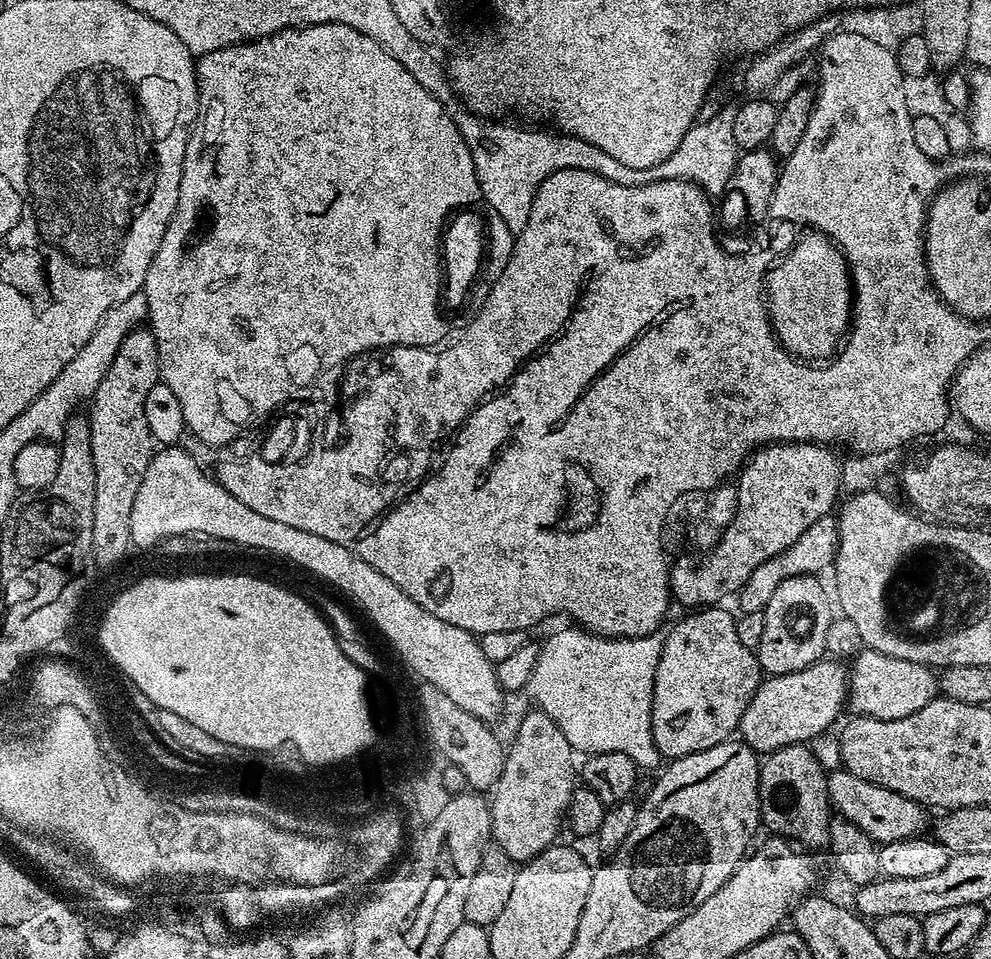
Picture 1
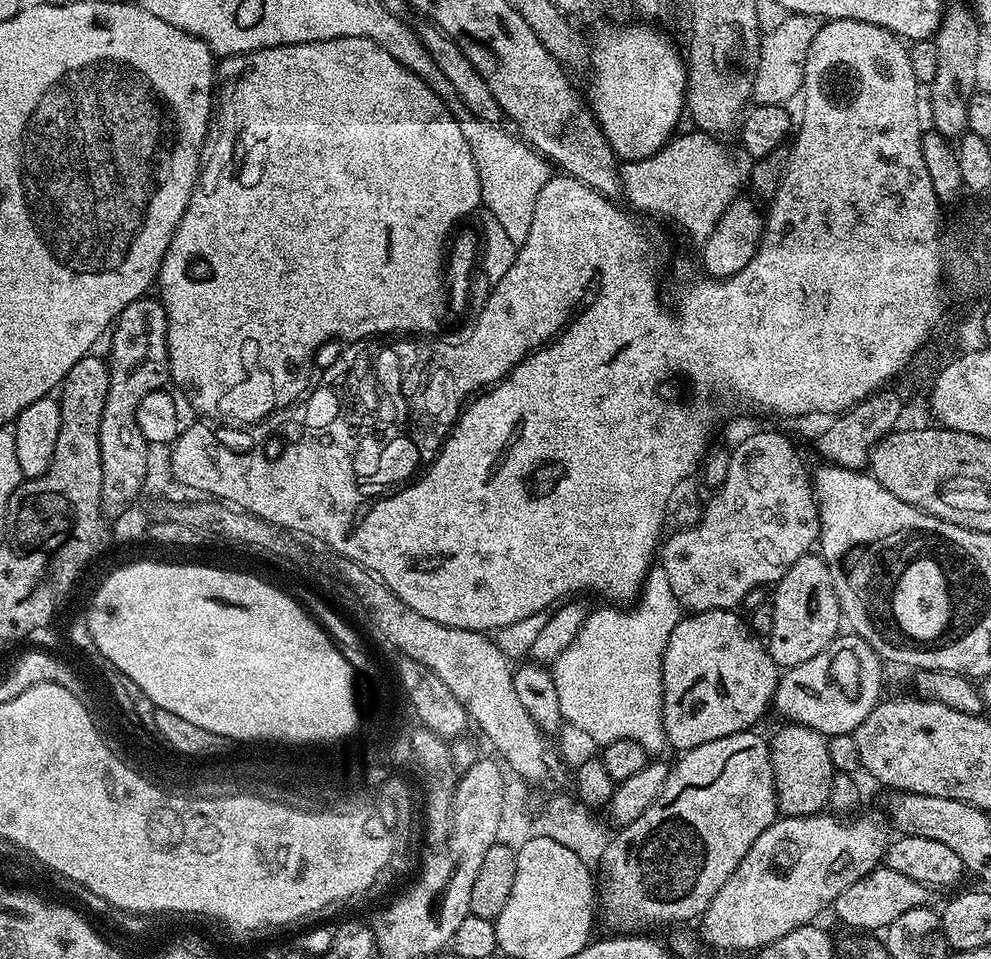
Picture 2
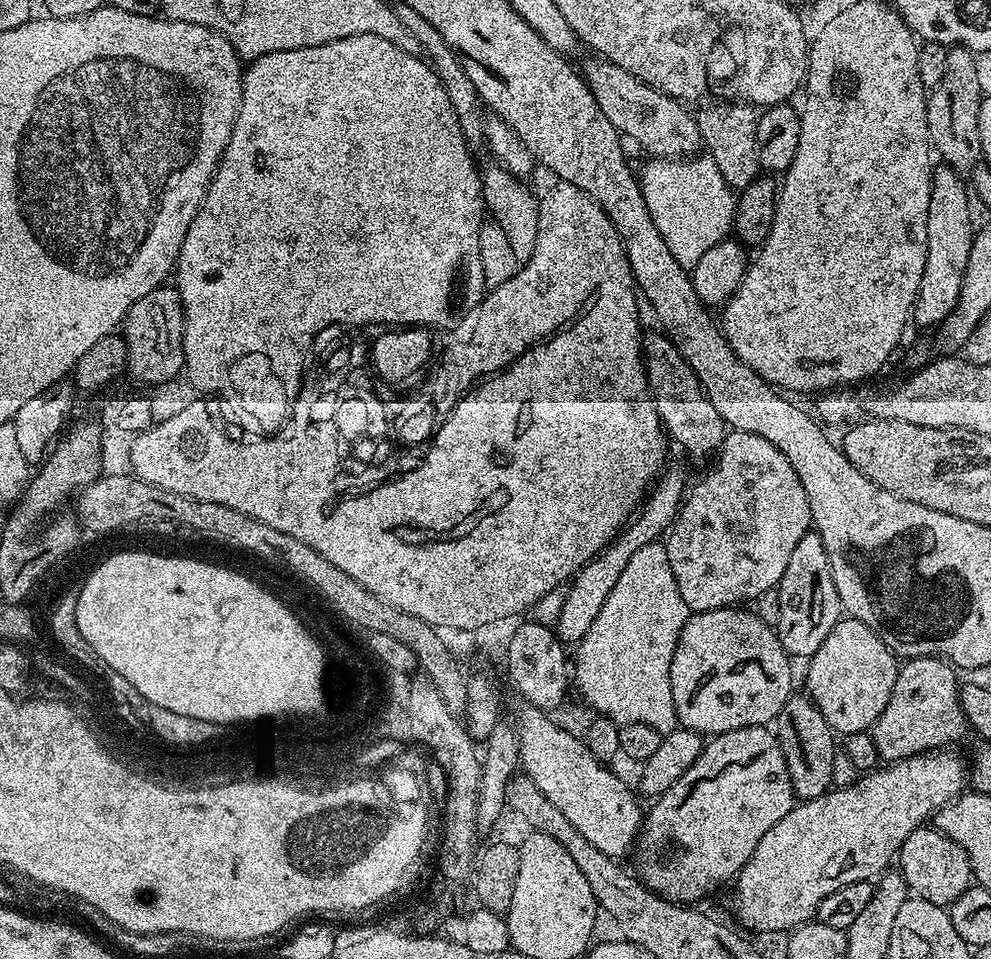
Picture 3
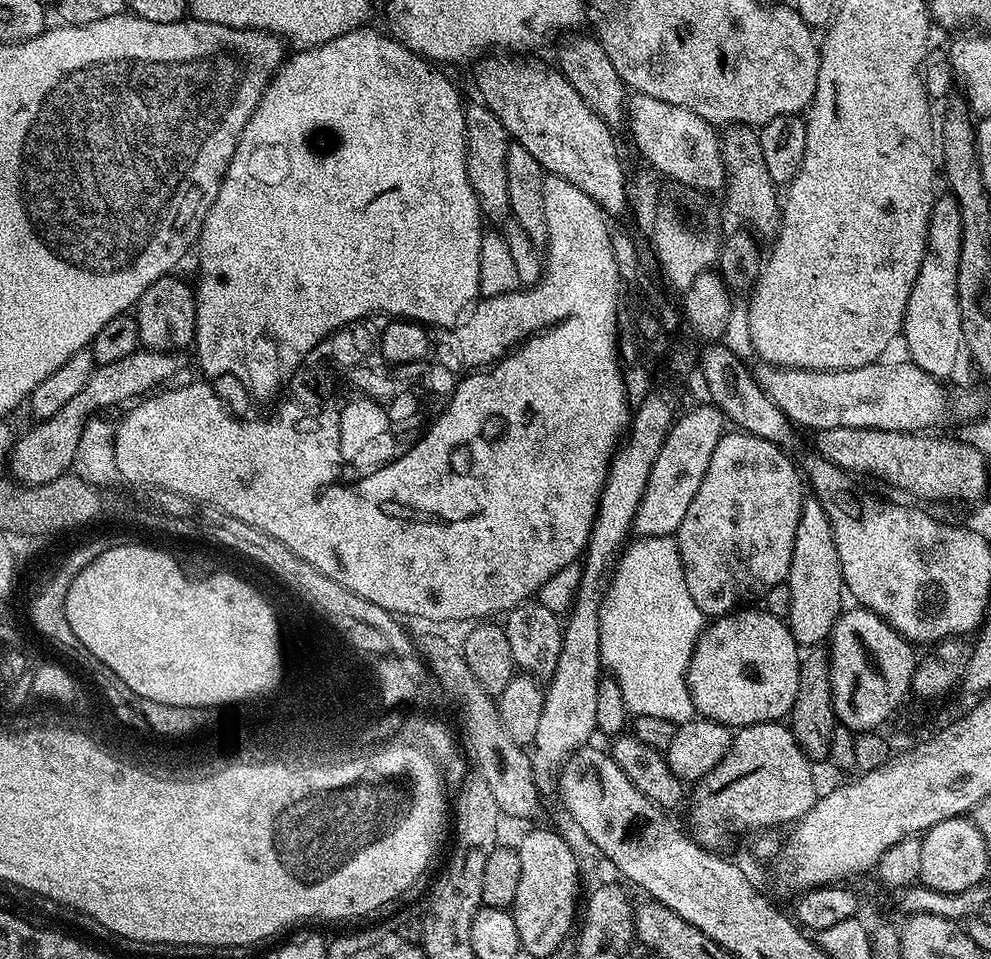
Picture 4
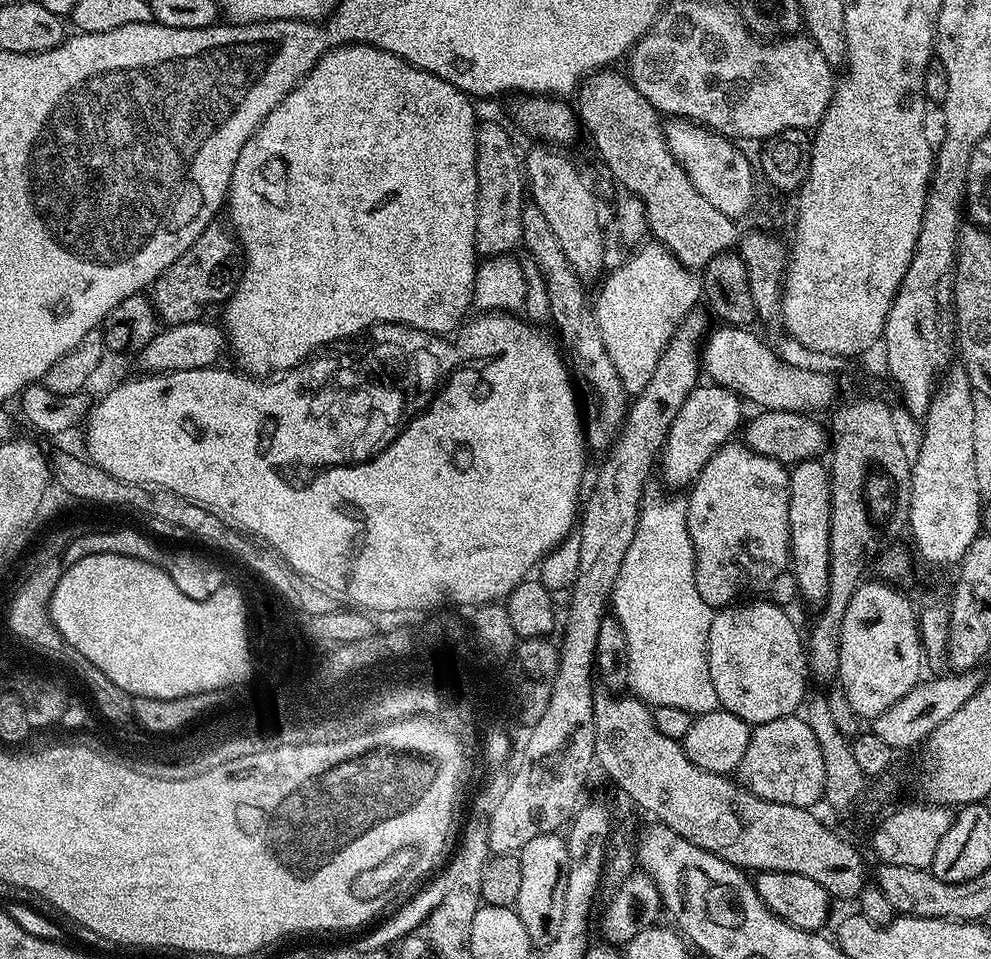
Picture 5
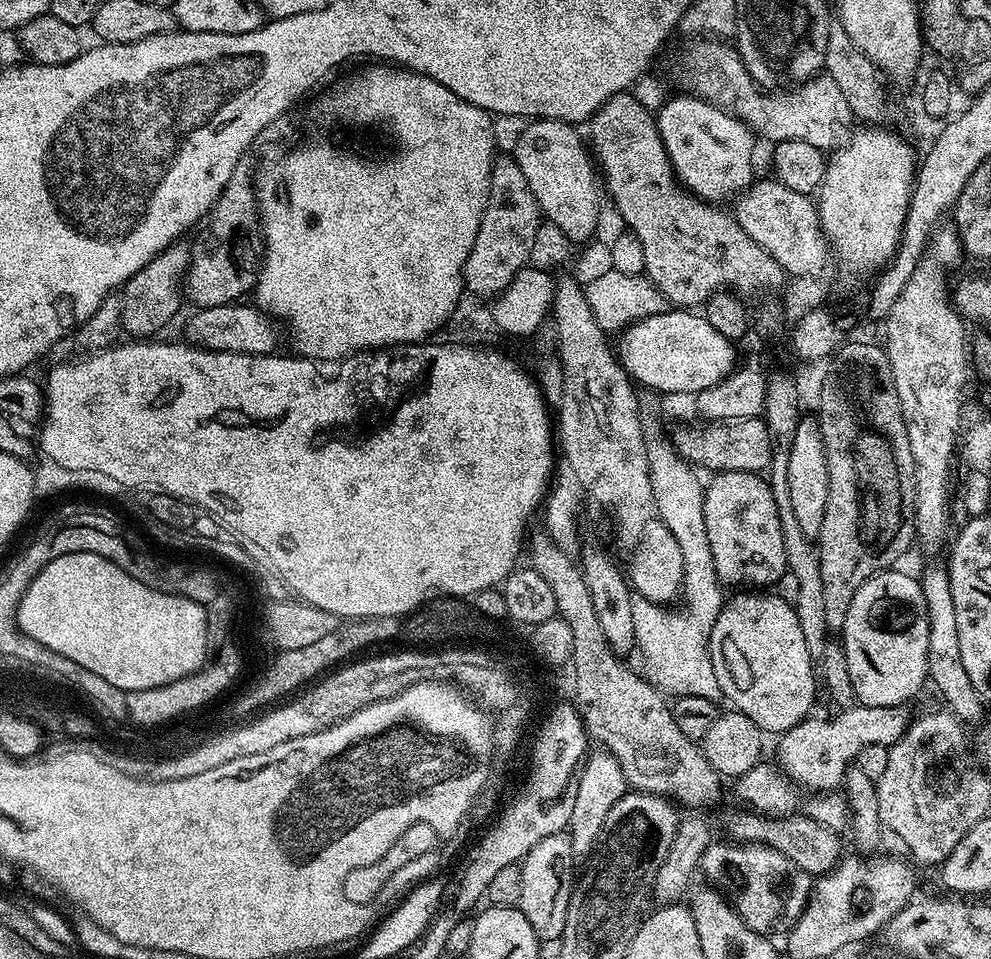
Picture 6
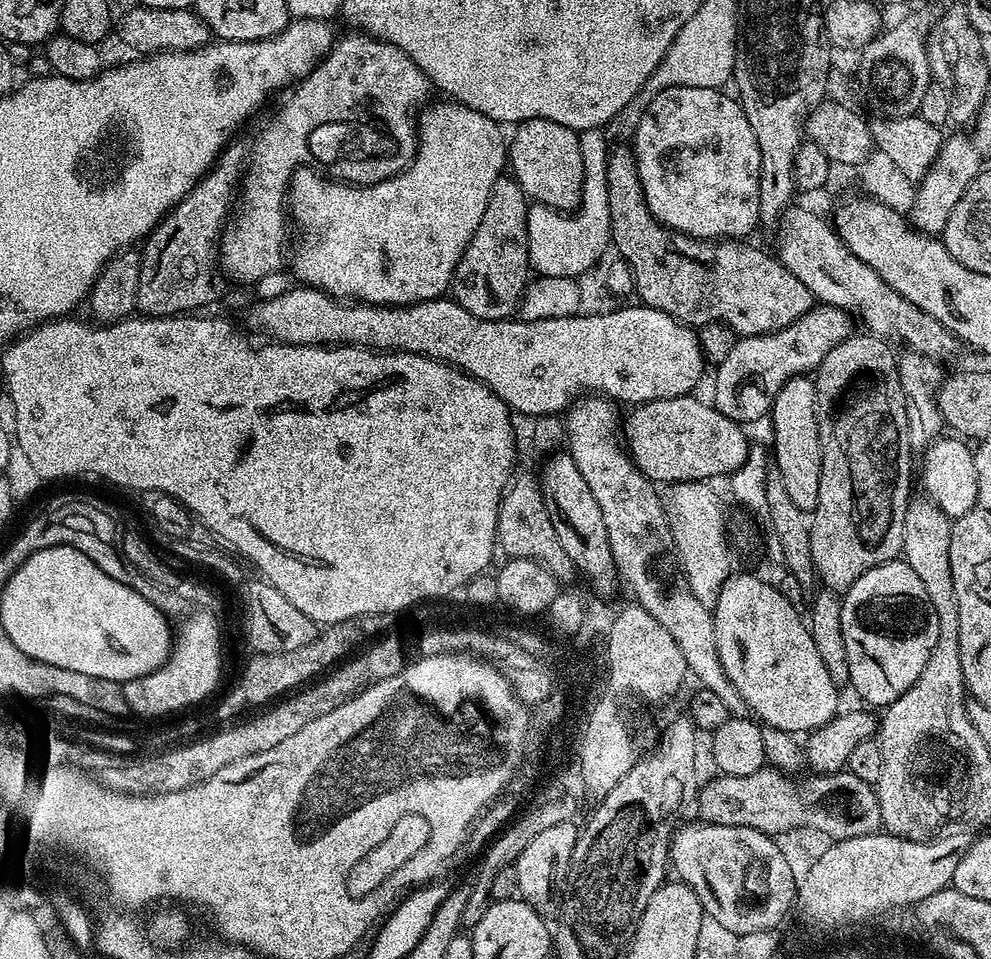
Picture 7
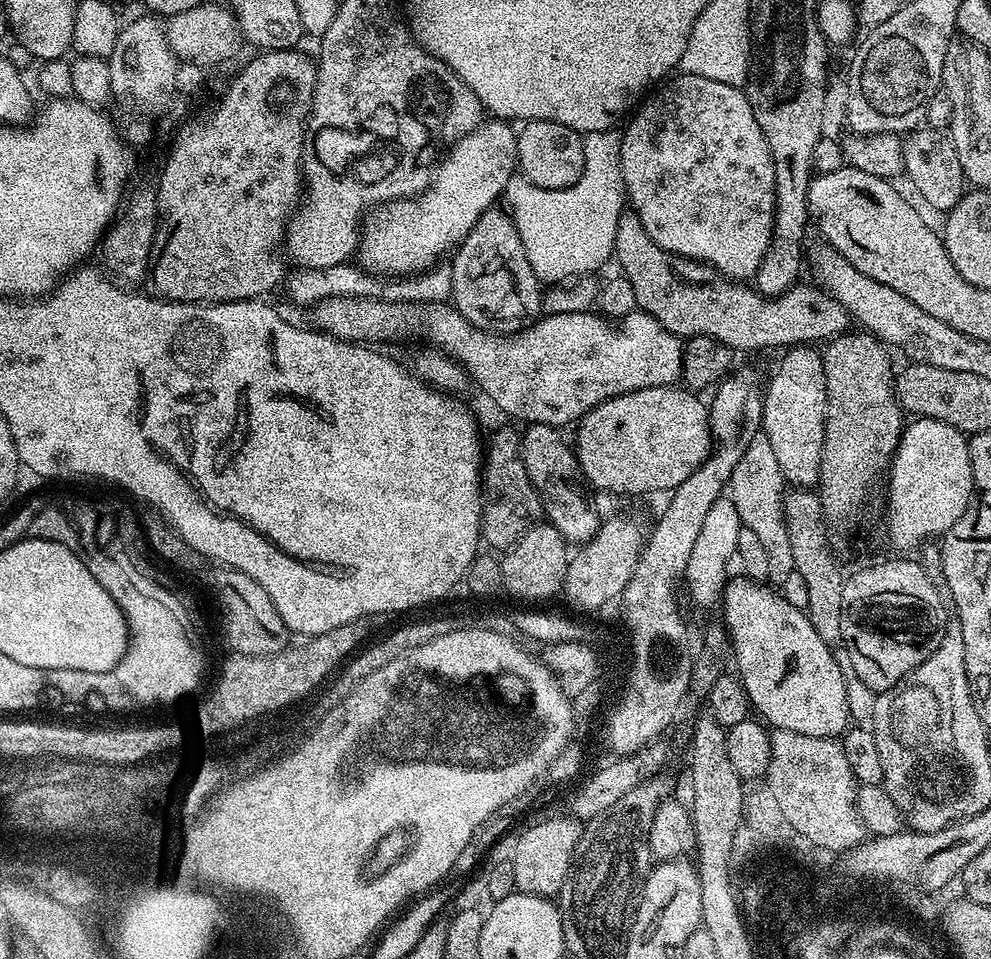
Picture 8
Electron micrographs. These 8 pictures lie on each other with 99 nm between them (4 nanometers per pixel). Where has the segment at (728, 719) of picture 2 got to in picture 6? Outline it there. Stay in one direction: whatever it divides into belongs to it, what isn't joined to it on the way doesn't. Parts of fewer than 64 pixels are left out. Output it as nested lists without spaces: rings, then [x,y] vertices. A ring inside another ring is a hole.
[[[744,590],[733,598],[725,599],[724,609],[712,627],[708,636],[708,652],[712,656],[714,674],[718,674],[718,686],[723,699],[729,700],[735,711],[746,715],[757,724],[761,733],[788,732],[798,722],[813,715],[812,703],[818,692],[818,672],[810,662],[810,650],[806,650],[806,638],[798,627],[798,614],[795,607],[775,594],[769,596],[760,590]]]

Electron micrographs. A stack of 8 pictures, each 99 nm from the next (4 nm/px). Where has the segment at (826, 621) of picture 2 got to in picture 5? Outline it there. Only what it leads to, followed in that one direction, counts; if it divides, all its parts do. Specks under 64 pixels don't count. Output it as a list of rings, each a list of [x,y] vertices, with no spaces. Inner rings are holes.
[[[823,459],[804,460],[791,469],[790,482],[790,570],[798,578],[801,597],[815,606],[823,605],[830,586],[830,518],[832,517],[832,474]]]

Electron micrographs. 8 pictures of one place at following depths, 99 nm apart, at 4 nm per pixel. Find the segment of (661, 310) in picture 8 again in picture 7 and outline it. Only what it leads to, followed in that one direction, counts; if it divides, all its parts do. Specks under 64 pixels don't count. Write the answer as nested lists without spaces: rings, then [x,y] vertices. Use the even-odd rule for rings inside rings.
[[[616,146],[611,149],[611,156],[608,157],[609,168],[609,204],[610,218],[612,219],[611,243],[616,246],[619,259],[625,260],[630,266],[630,270],[634,274],[634,282],[636,283],[635,295],[647,307],[654,310],[662,310],[666,314],[670,314],[675,320],[681,324],[689,326],[703,326],[706,324],[724,324],[727,328],[736,331],[737,337],[742,336],[762,336],[782,330],[786,326],[790,326],[794,321],[802,318],[804,314],[811,311],[814,307],[814,297],[810,294],[810,290],[806,290],[806,286],[802,286],[802,282],[798,282],[798,278],[794,278],[794,274],[790,274],[790,270],[786,270],[786,266],[781,264],[775,255],[767,256],[760,248],[748,244],[752,242],[741,242],[739,240],[699,240],[693,236],[687,236],[681,232],[676,232],[672,228],[666,228],[658,223],[650,214],[650,210],[644,201],[644,191],[642,190],[642,182],[640,175],[636,169],[636,158],[632,154],[631,147]]]

